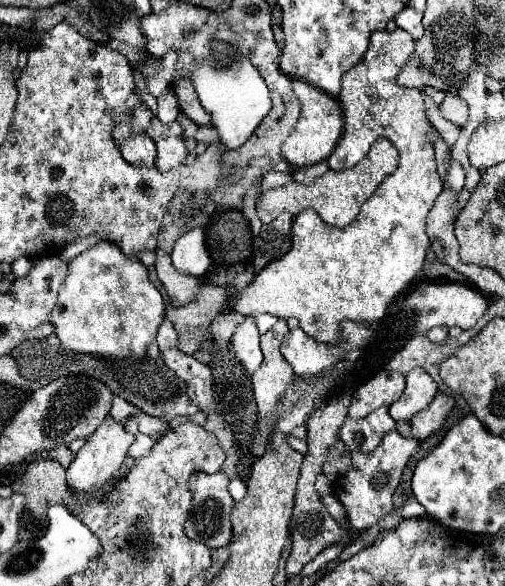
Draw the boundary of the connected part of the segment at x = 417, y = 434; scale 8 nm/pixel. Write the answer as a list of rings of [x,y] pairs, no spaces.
[[[437,392],[433,402],[425,410],[415,414],[411,420],[397,422],[397,432],[401,436],[405,436],[405,438],[425,440],[425,438],[429,438],[433,432],[437,432],[443,426],[443,422],[447,418],[447,414],[451,412],[453,404],[455,404],[453,396]]]

